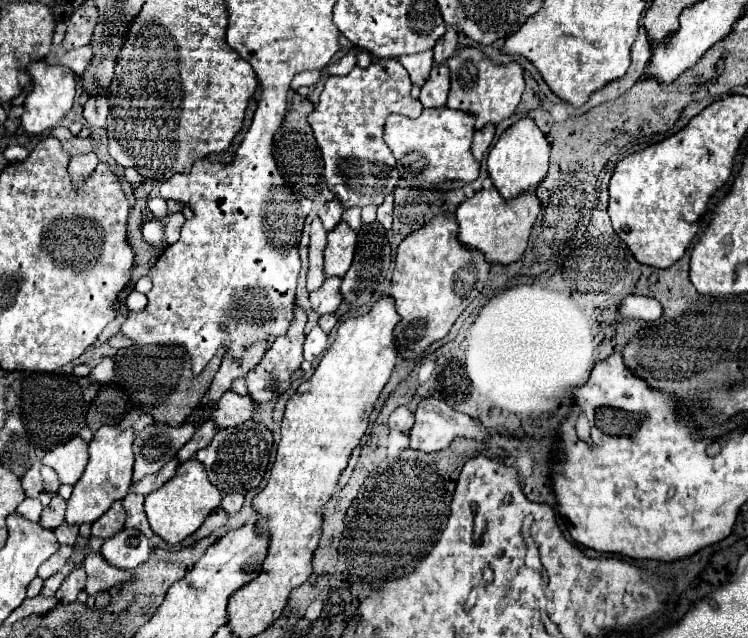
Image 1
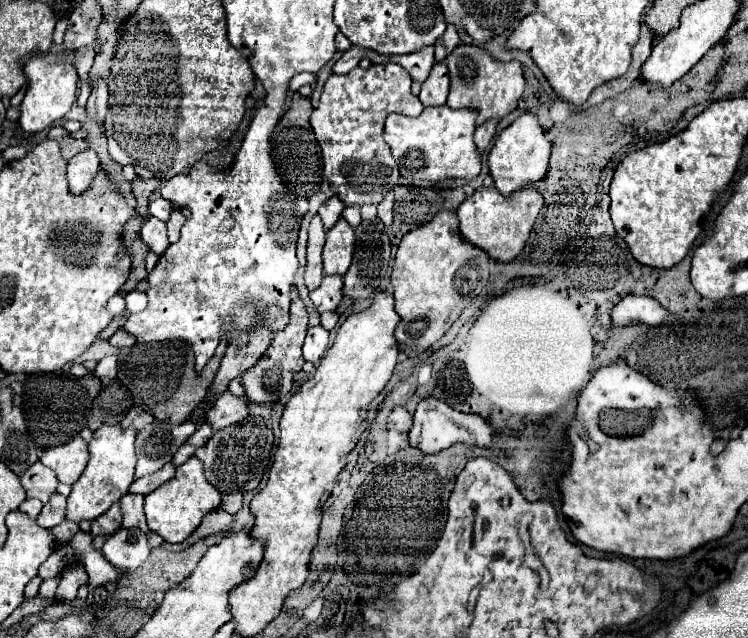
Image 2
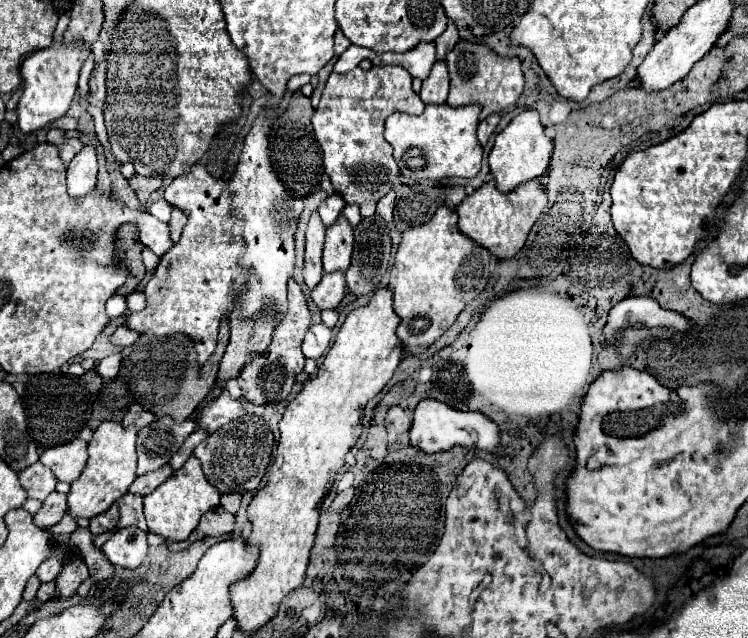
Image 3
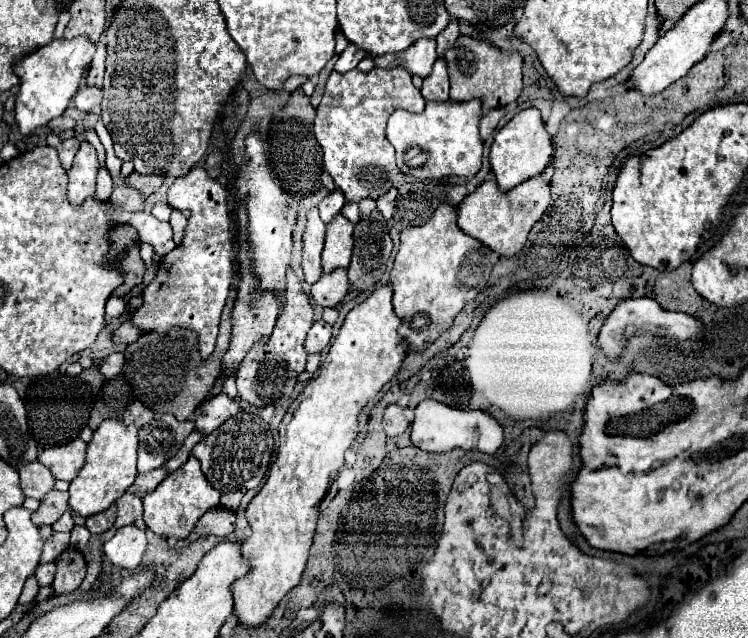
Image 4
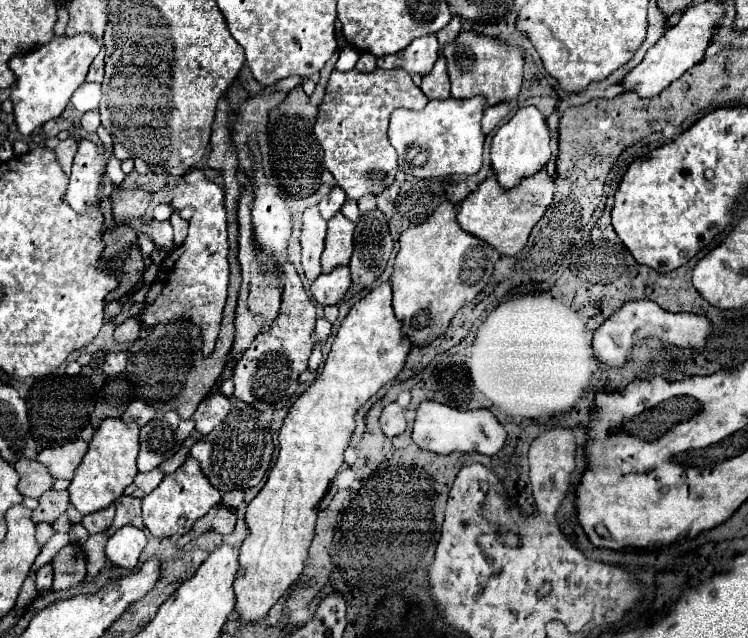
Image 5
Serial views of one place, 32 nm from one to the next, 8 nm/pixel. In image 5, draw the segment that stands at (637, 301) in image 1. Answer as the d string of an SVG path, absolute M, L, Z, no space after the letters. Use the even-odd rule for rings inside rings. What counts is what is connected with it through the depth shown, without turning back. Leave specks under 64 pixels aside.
M632 300L624 302L596 332L594 332L594 350L598 358L606 366L622 366L628 352L632 350L634 342L640 338L660 338L666 342L676 344L678 348L692 346L692 348L704 348L706 338L710 332L710 322L704 316L686 314L686 312L668 312L662 310L652 300Z

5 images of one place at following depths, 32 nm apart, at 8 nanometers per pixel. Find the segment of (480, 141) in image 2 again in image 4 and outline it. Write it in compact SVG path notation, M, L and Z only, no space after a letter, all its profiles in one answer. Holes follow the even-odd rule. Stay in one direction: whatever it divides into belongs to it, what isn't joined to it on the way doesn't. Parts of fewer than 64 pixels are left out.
M496 108L496 110L488 112L488 114L480 120L480 138L482 138L482 142L486 142L486 138L496 130L496 126L498 126L498 122L500 122L500 118L502 118L504 114L506 114L506 110Z

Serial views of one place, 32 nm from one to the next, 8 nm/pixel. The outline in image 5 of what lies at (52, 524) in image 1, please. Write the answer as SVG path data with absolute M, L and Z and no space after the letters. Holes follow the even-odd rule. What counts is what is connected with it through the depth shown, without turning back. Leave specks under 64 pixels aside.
M48 490L42 498L38 508L32 512L32 522L40 524L40 522L56 522L68 508L68 492L56 492L56 490Z

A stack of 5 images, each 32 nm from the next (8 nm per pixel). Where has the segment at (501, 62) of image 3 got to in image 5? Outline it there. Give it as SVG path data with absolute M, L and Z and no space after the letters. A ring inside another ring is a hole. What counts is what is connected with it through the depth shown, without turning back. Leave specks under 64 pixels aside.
M460 32L460 36L444 48L444 58L448 62L448 74L452 82L452 98L474 98L484 96L486 108L500 102L510 102L518 98L522 88L522 68L524 58L520 48L506 46L494 38L478 36L474 32Z

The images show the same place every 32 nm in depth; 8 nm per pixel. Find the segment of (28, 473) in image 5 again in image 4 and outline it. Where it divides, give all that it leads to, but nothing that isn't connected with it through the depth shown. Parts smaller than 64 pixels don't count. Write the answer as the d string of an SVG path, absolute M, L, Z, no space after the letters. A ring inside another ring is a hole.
M40 462L22 466L18 470L18 474L20 474L20 486L22 486L24 494L30 498L36 498L36 500L42 500L54 488L54 482L56 482L52 472Z

